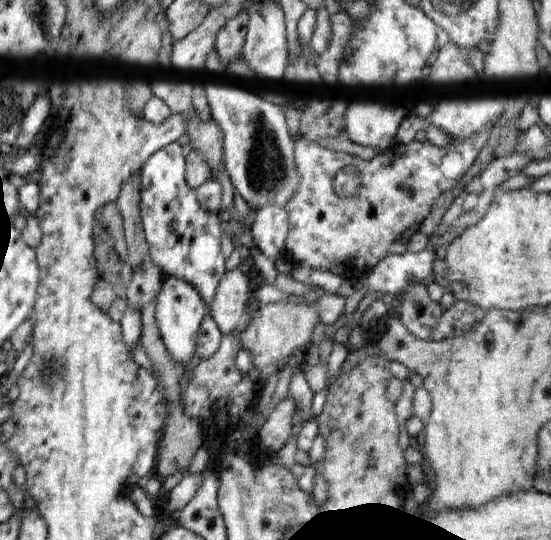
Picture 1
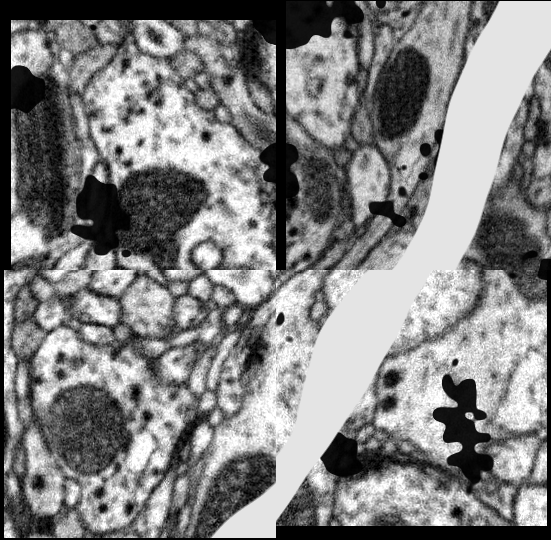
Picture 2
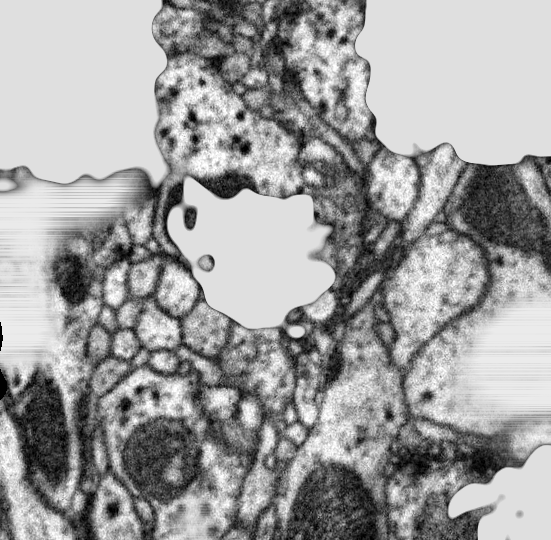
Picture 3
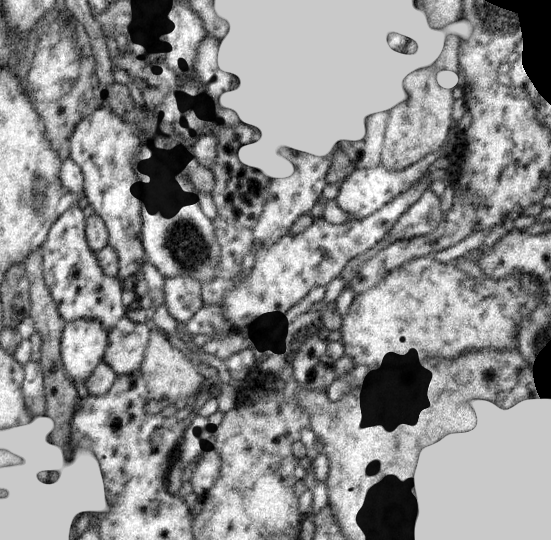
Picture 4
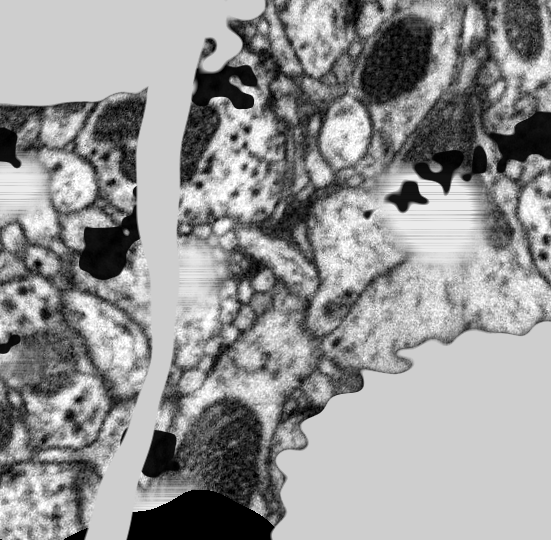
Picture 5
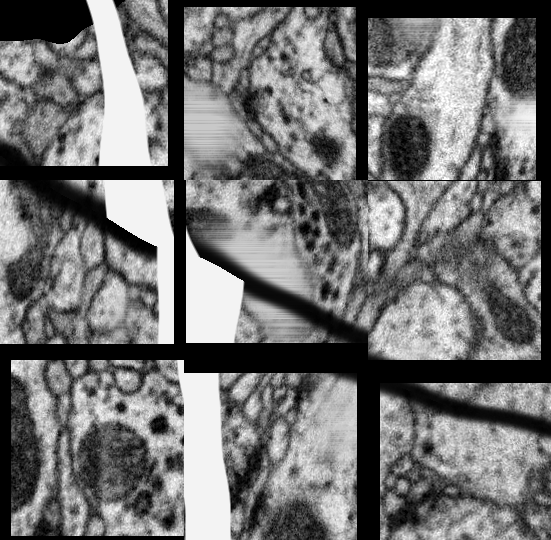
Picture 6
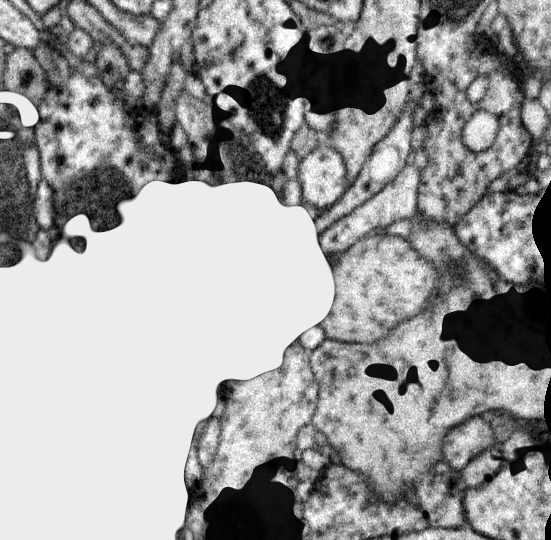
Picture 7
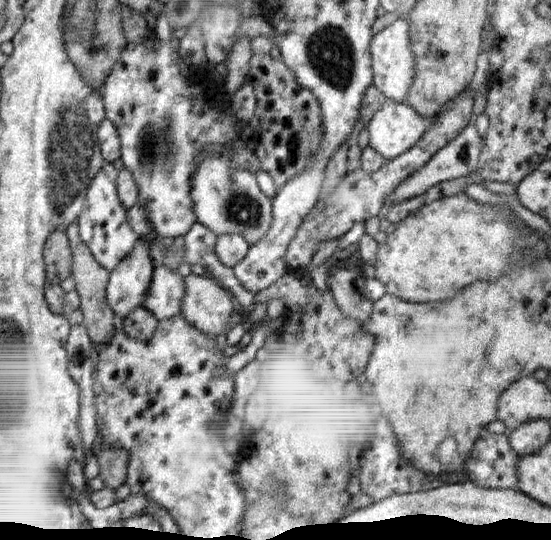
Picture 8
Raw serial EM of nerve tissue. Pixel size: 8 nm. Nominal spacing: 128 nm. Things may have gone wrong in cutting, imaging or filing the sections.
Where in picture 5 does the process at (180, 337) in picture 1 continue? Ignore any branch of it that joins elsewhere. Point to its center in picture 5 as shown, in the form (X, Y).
(73, 186)

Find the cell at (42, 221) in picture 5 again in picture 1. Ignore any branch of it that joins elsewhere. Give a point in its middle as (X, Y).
(230, 303)

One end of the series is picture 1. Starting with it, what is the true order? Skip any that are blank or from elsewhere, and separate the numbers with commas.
1, 4, 8, 7, 6, 2, 3, 5

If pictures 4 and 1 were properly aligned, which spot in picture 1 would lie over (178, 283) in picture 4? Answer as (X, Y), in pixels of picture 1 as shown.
(267, 218)

